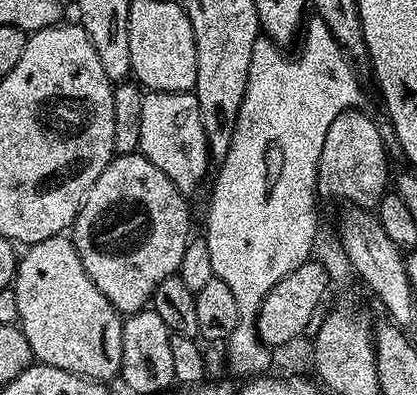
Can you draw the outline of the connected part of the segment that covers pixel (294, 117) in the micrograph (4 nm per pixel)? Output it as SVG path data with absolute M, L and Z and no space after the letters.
M311 17L306 20L298 47L296 55L286 55L280 44L272 43L266 37L258 38L253 45L248 83L237 113L237 125L229 153L225 153L225 161L218 164L216 171L219 172L211 187L211 204L207 207L205 238L209 245L209 258L213 261L213 273L215 278L229 285L233 298L237 300L239 324L225 340L227 363L236 371L236 376L259 377L271 366L271 352L267 344L259 340L255 318L269 289L273 289L281 277L293 273L293 269L312 258L315 230L319 227L319 215L315 212L318 163L325 135L338 114L358 108L363 99L363 87L355 76L356 68L323 19Z

